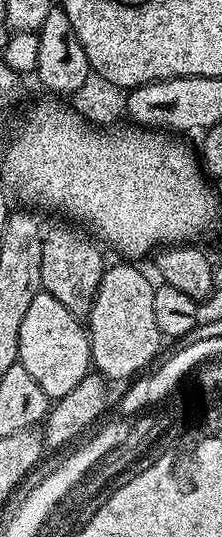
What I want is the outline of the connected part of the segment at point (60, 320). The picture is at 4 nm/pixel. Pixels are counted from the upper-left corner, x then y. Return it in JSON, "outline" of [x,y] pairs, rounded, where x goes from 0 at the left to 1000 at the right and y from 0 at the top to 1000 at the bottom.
{"outline":[[[180,544],[131,566],[113,594],[95,596],[81,678],[149,698],[167,721],[203,728],[216,743],[311,736],[311,728],[329,728],[414,685],[410,631],[378,600],[293,579],[239,549]]]}

